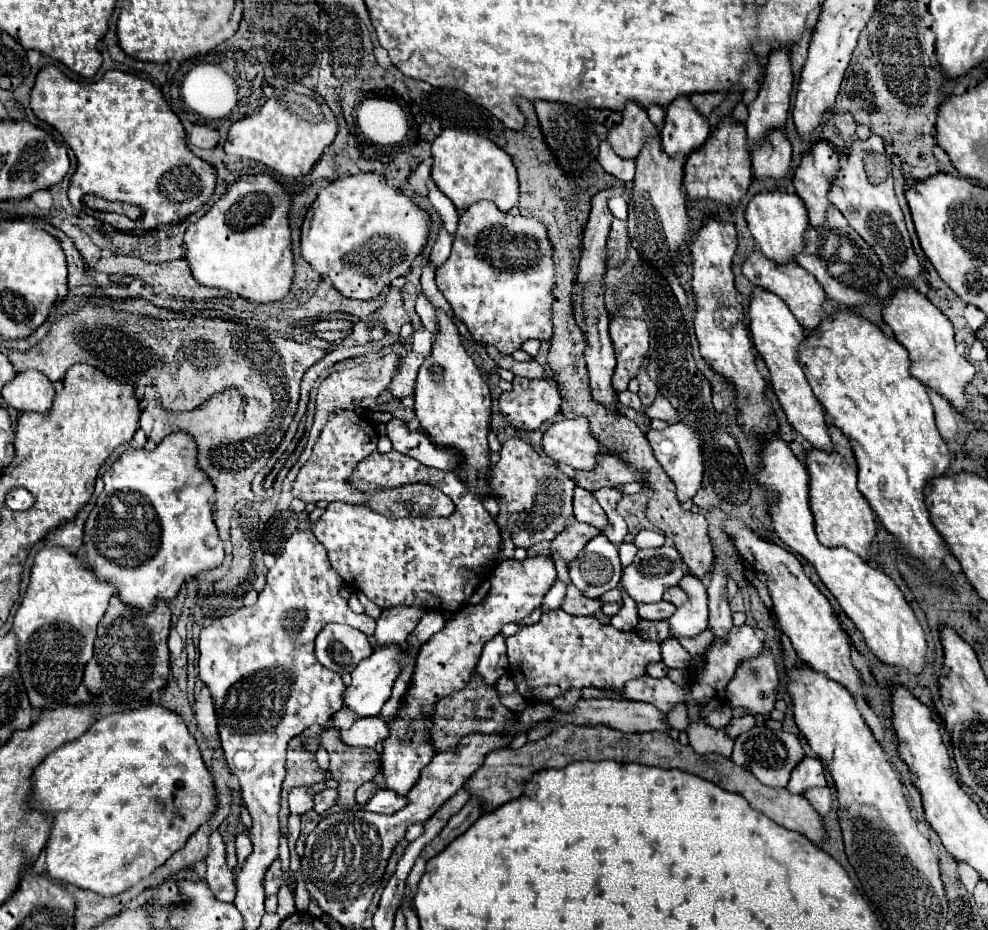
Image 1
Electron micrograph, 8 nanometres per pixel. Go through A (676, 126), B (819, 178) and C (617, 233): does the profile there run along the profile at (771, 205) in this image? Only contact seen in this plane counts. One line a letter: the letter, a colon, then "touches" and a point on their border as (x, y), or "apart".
A: apart
B: touches (804, 206)
C: apart

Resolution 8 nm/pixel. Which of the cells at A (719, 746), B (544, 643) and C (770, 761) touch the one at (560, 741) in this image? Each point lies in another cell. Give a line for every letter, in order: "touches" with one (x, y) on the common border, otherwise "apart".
A: touches (707, 753)
B: apart
C: touches (754, 775)

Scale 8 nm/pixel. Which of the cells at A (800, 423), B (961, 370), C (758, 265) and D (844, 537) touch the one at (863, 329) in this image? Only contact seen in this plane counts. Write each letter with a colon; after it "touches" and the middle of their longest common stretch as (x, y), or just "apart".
A: touches (806, 377)
B: touches (908, 360)
C: touches (818, 323)
D: touches (855, 463)

